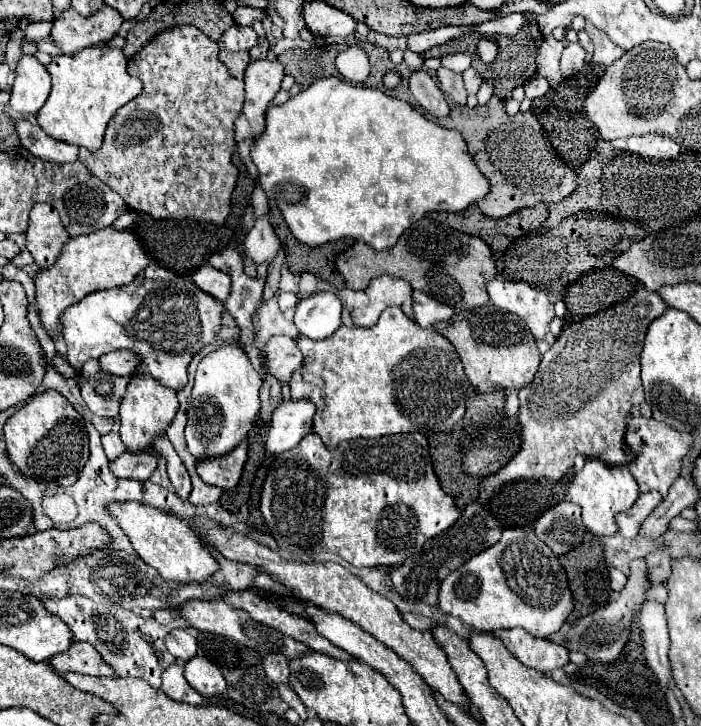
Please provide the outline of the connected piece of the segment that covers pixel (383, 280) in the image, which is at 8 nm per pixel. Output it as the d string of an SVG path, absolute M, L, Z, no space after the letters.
M382 274L368 284L366 294L368 294L368 306L350 312L354 326L364 326L364 328L374 326L382 310L388 306L400 306L404 314L412 318L412 286L402 278Z

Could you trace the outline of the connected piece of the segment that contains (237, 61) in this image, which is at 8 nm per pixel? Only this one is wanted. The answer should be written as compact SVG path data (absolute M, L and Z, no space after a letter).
M220 51L219 58L228 66L230 74L232 74L234 78L242 78L242 76L244 76L244 68L246 68L248 62L250 62L250 56L248 56L247 51Z

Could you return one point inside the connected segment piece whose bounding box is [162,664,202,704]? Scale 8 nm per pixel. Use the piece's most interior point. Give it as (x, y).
(174, 684)

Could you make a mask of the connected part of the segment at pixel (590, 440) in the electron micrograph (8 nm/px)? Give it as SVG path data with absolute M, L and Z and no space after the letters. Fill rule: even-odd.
M640 284L632 298L596 314L596 318L564 326L558 342L542 356L534 382L518 392L522 448L500 474L482 482L482 490L524 478L546 476L560 480L572 468L578 454L594 456L608 464L628 464L634 452L622 442L626 418L632 406L644 402L640 352L648 326L666 308L666 302L656 292L648 292ZM570 340L574 342L574 352L566 352Z

